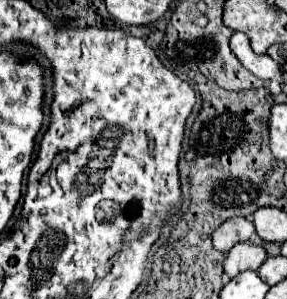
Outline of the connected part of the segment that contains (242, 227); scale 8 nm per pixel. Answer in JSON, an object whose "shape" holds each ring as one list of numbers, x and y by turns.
{"shape":[[232,217,224,221,218,229,214,229,212,245,214,249,226,253,234,243,248,241,252,233,254,233,254,225,250,221,246,221,244,217]]}

